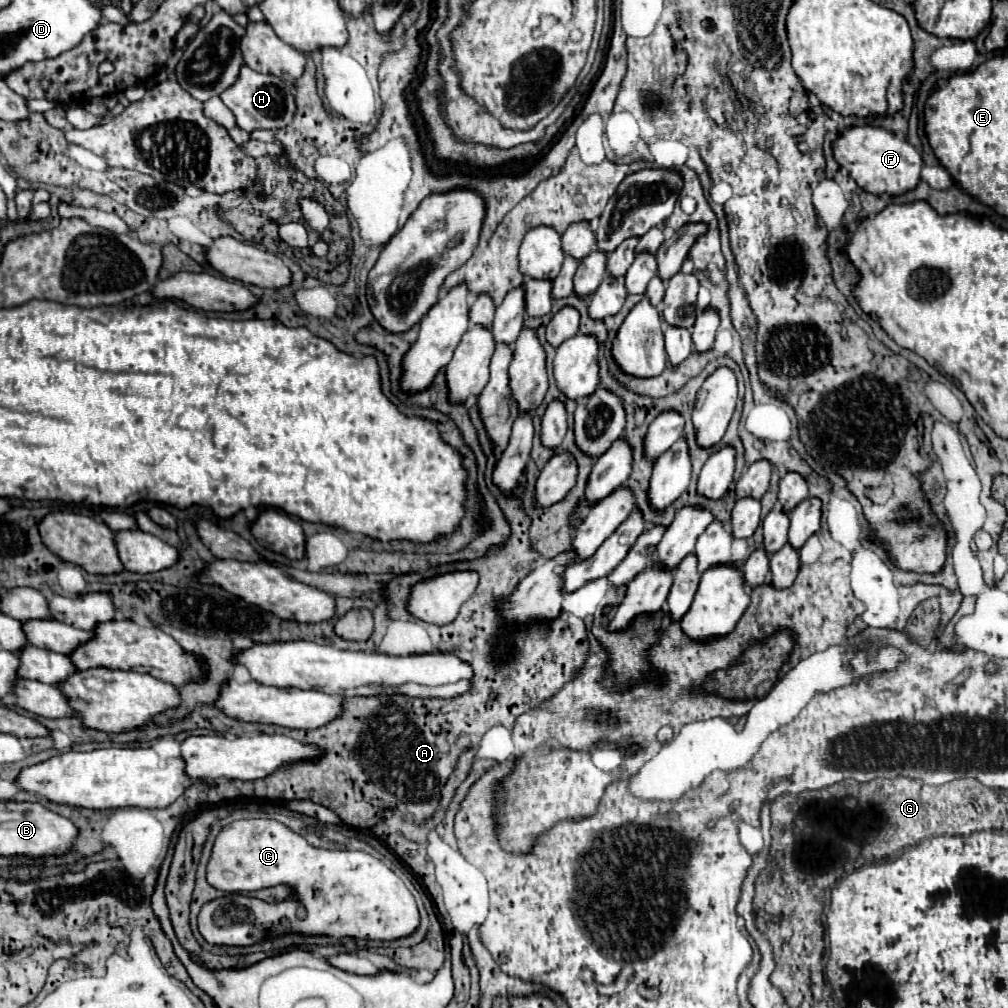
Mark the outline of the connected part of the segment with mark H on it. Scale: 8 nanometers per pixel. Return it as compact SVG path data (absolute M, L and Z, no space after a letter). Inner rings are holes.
M241 66L239 78L235 80L235 84L231 84L227 90L223 90L223 94L219 98L233 112L239 128L243 128L243 130L255 130L255 128L279 130L279 128L287 126L293 118L293 112L295 112L293 96L295 96L293 82L287 82L273 74L255 72L249 66Z

